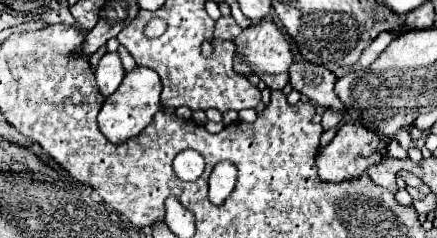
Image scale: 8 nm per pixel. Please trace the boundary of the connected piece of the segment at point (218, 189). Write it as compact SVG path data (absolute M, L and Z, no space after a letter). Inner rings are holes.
M220 162L210 176L210 202L222 204L236 184L236 166L232 162Z

